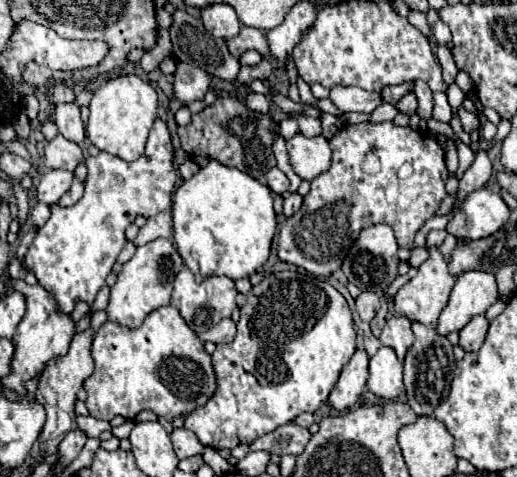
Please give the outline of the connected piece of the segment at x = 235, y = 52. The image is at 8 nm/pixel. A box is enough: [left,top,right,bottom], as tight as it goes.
[227,26,269,58]

